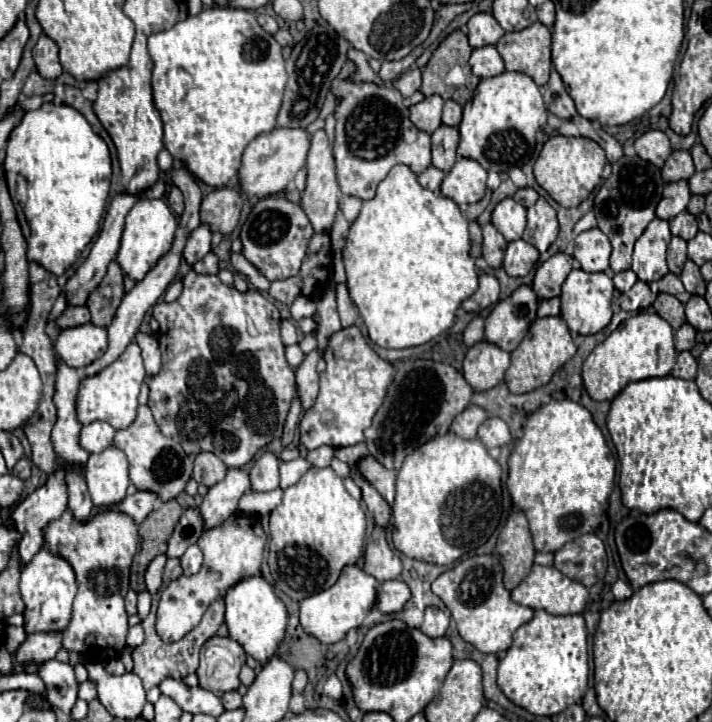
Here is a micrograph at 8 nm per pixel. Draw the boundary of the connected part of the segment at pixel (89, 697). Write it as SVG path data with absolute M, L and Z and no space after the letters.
M85 681L79 685L78 698L91 702L93 699L97 699L97 691L95 684L92 681Z

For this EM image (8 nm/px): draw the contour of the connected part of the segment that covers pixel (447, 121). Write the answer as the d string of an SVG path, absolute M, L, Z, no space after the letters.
M445 101L443 107L443 125L457 127L461 123L461 105L455 101Z

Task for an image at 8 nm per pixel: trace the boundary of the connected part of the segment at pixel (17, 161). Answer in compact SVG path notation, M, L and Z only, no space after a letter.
M43 103L39 109L27 111L11 131L3 171L29 247L27 259L53 275L63 275L101 227L111 185L107 143L93 133L77 109Z

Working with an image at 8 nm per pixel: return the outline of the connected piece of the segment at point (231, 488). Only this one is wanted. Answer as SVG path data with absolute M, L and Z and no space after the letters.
M227 469L227 475L217 485L209 487L199 511L205 521L205 529L211 529L237 511L239 499L251 489L249 473L243 469Z

